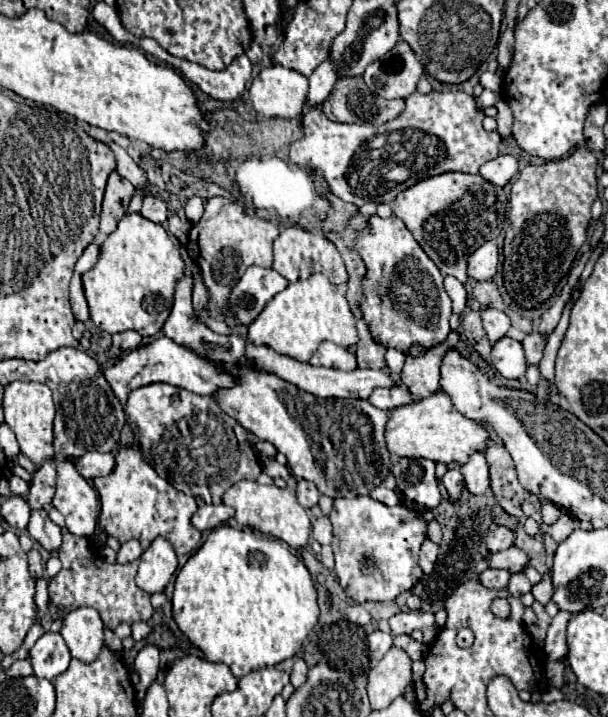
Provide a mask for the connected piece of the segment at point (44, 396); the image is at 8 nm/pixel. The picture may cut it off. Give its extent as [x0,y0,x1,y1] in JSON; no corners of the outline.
[4,381,54,467]

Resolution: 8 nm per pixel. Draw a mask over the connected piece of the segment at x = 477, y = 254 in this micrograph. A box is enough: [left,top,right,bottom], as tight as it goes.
[468,241,498,281]

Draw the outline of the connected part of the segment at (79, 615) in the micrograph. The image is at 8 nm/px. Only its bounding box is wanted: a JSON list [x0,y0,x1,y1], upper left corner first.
[60,607,104,663]

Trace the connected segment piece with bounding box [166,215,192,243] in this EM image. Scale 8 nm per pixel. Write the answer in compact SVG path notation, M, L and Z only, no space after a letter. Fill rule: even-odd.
M170 215L168 217L168 229L180 239L180 243L186 243L188 241L188 231L190 231L190 223L186 223L186 221L182 221L178 215Z

